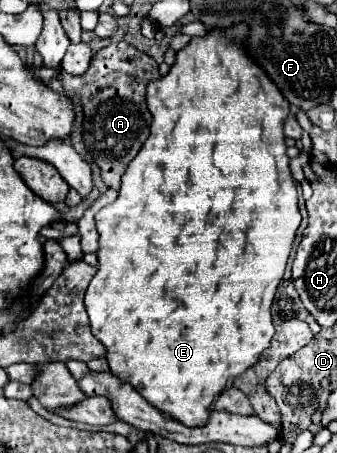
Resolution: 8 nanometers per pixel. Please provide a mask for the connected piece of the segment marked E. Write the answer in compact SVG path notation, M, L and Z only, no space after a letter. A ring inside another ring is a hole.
M236 25L226 33L208 31L206 37L194 37L186 49L178 51L176 65L170 69L170 73L148 85L148 109L154 117L150 137L140 149L140 153L134 157L134 161L130 161L122 177L120 197L96 215L96 231L100 235L100 247L96 253L98 273L94 275L84 297L86 311L92 321L92 333L106 347L106 361L110 365L110 373L122 383L132 385L164 417L180 421L186 427L206 425L214 399L228 385L232 385L232 381L240 373L244 373L252 363L256 363L264 349L268 349L274 335L270 307L274 301L276 287L282 281L296 229L300 227L302 219L298 211L296 185L288 169L290 159L286 155L286 143L282 133L282 125L290 113L290 105L276 89L276 85L268 79L268 75L254 61L246 59L244 49L238 43L230 45L230 37L240 39L240 35L244 33L246 27Z

